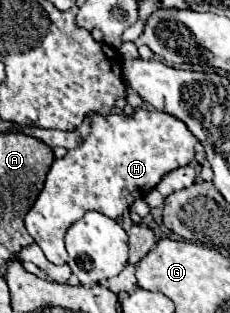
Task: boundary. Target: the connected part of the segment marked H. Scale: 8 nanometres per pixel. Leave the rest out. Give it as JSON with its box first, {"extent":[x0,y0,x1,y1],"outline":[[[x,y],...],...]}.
{"extent":[25,108,197,264],"outline":[[[135,108],[133,116],[95,114],[91,118],[91,132],[83,144],[53,162],[37,202],[25,216],[27,232],[49,262],[65,264],[65,232],[73,222],[91,210],[119,220],[131,204],[137,198],[145,198],[163,176],[191,164],[197,142],[185,122],[161,110]]]}

